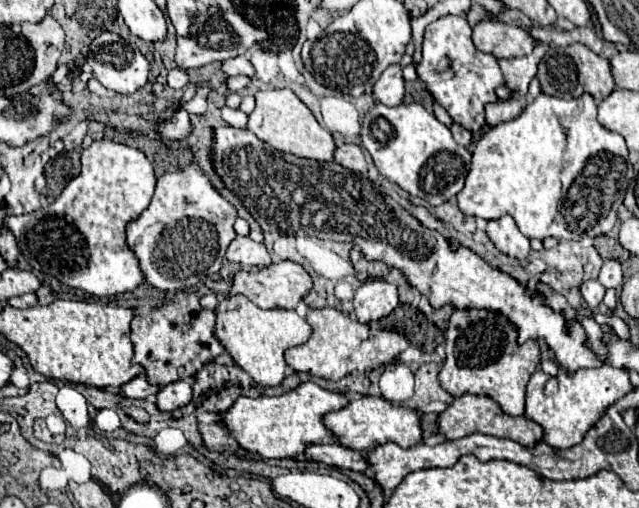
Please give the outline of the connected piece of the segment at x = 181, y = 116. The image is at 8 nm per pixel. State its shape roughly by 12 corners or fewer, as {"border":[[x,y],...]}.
{"border":[[178,109],[172,121],[156,125],[164,137],[182,139],[190,133],[190,119]]}

